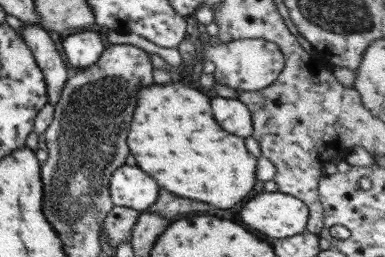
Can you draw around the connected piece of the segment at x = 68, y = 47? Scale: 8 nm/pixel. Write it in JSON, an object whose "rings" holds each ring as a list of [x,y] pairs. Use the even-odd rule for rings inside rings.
{"rings":[[[96,28],[69,34],[63,37],[62,50],[66,56],[66,62],[70,62],[76,68],[84,69],[95,63],[105,49],[106,42],[103,33]]]}

